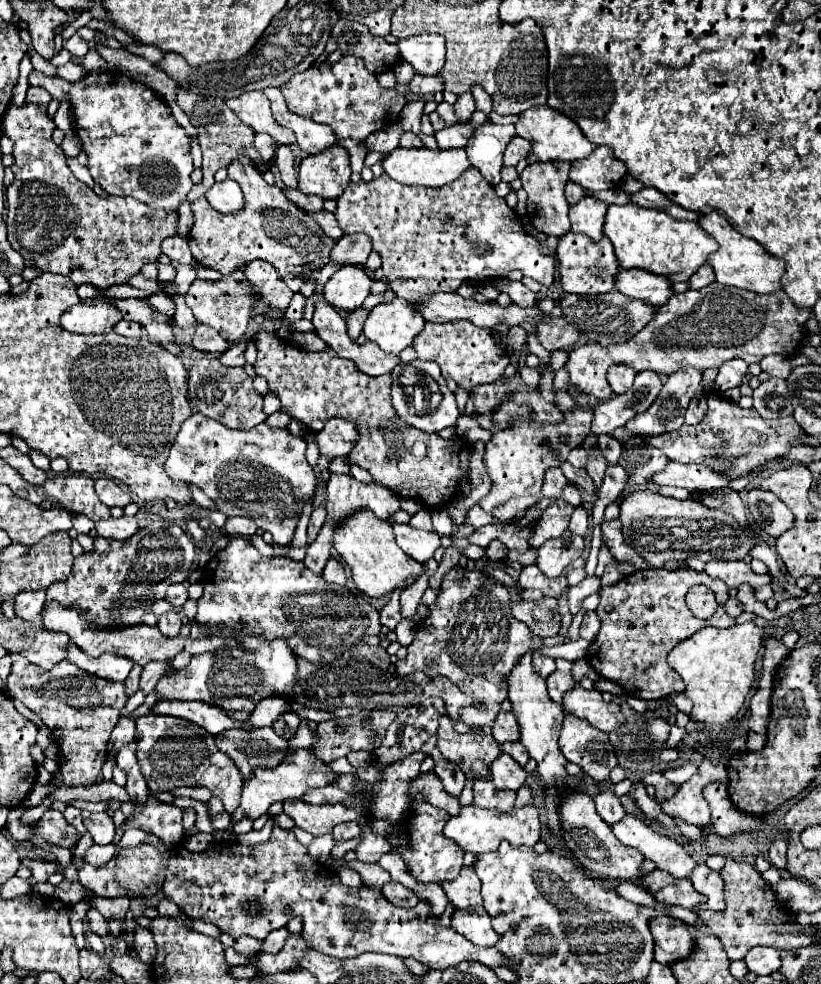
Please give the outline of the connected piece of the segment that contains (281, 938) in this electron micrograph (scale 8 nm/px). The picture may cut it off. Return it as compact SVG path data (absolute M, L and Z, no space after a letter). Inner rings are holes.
M282 927L280 931L272 931L272 933L264 939L262 951L264 951L264 953L276 953L276 951L280 951L280 947L284 947L288 935L290 935L290 931L288 931L286 927Z

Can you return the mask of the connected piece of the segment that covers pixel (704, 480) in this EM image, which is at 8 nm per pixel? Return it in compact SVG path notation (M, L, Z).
M670 461L664 471L652 477L652 483L654 485L676 485L692 493L698 493L698 491L722 489L730 483L730 477L728 473L716 473L714 469L704 467L704 465L682 465L682 463Z

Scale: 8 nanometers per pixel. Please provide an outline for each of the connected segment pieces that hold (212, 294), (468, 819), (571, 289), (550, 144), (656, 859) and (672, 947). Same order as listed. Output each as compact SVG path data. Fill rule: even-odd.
M242 269L234 271L228 277L222 277L220 281L196 279L186 293L186 303L194 311L194 317L198 323L204 323L216 329L230 345L238 343L246 335L246 327L248 327L248 321L254 309L254 297L250 295L250 283L244 277Z
M468 805L468 807L462 807L460 815L452 817L444 827L444 835L448 835L460 847L464 847L474 855L496 851L500 841L508 841L510 845L534 847L540 841L540 831L542 831L540 813L534 805L524 805L520 809L514 807L512 811L504 811L504 813L500 813L498 809L480 809L480 807Z
M566 233L558 239L558 273L560 273L560 285L566 293L576 295L602 295L614 289L616 271L620 265L616 265L614 247L608 237L602 237L600 243L592 243L592 239L586 239L586 235Z
M546 105L544 107L530 107L528 111L520 113L514 127L520 137L524 137L532 143L532 153L540 161L556 161L556 159L576 161L576 159L584 159L594 149L594 145L586 139L586 135L580 131L580 127L572 119L568 119L560 111L554 111L552 107L546 107Z
M626 815L620 823L616 823L616 827L612 825L612 831L620 843L634 847L644 855L644 859L650 859L656 869L668 871L678 879L686 879L696 867L694 859L684 851L684 847L670 837L652 831L634 815Z
M668 915L656 917L650 921L650 931L654 935L656 961L664 965L686 959L696 949L696 937L692 937L680 919Z

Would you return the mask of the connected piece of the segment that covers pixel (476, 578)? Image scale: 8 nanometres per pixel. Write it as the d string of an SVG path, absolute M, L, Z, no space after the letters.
M454 567L448 575L442 579L442 589L438 593L438 599L428 605L428 619L414 635L414 641L408 645L408 653L404 659L396 661L396 671L400 675L410 675L414 671L424 671L426 675L442 675L450 679L462 693L474 695L482 701L482 707L470 707L462 711L462 721L468 725L486 725L492 727L496 713L500 711L502 701L506 699L506 677L510 675L512 667L518 663L518 659L530 649L532 643L532 631L524 627L524 623L516 621L510 613L510 593L508 589L492 579L482 575L480 571L460 571Z

